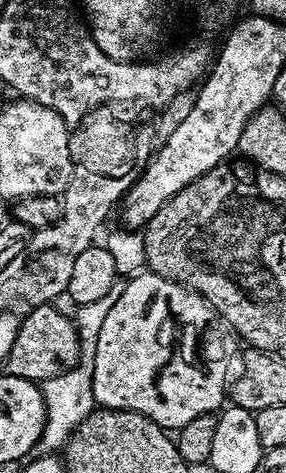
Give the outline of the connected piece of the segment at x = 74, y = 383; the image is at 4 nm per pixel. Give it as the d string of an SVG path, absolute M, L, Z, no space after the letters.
M119 278L111 286L111 290L107 290L107 294L103 294L103 298L99 298L96 302L87 302L76 309L75 323L79 334L81 357L71 370L59 374L55 378L40 381L39 387L45 399L45 421L43 422L43 434L39 434L39 442L32 450L34 457L52 456L60 453L74 430L98 407L95 402L95 390L93 389L95 346L99 342L99 330L103 327L107 313L111 311L111 306L115 306L115 302L119 302L119 297L123 294L125 285L126 281Z

